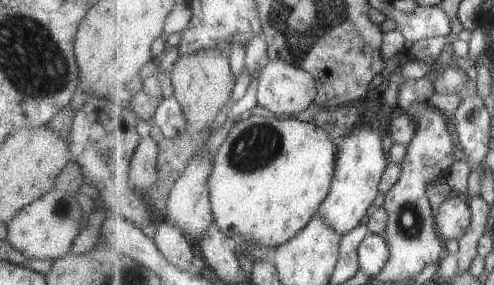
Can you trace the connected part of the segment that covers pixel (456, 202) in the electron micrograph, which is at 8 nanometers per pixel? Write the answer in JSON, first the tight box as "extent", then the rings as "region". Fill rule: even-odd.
{"extent":[436,194,473,241],"region":[[[451,194],[436,214],[437,228],[447,240],[459,241],[473,225],[471,205],[466,194]]]}

